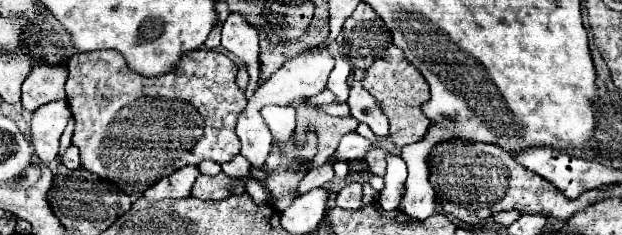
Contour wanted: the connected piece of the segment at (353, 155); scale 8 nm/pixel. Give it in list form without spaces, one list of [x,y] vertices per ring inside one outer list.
[[[352,132],[352,134],[346,134],[340,140],[340,144],[338,144],[334,155],[336,156],[336,160],[356,160],[356,158],[362,158],[370,148],[372,148],[370,140],[366,140],[360,134]]]

